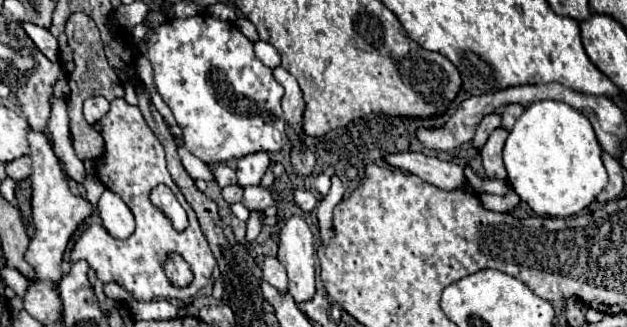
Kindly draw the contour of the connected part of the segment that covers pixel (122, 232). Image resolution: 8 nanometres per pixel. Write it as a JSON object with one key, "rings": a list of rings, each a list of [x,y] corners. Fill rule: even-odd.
{"rings":[[[105,189],[105,193],[101,195],[101,199],[97,203],[97,211],[99,211],[101,219],[103,219],[103,227],[113,237],[127,239],[135,231],[133,213],[117,193]]]}

